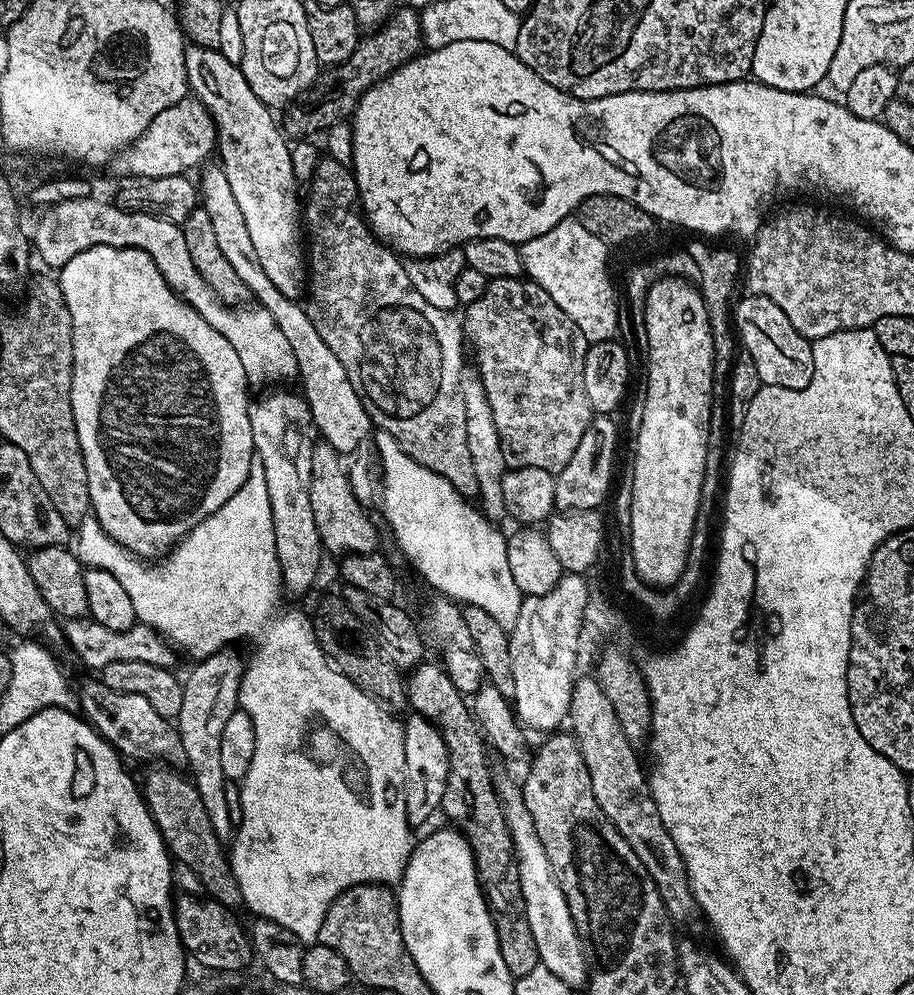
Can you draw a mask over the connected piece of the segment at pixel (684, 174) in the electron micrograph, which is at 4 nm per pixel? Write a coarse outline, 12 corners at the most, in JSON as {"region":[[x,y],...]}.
{"region":[[685,112],[656,128],[656,168],[705,192],[728,180],[724,136]]}

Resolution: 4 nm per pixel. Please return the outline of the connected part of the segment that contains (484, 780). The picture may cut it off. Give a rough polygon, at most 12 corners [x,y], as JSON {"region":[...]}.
{"region":[[439,663],[406,704],[446,742],[442,812],[461,832],[517,978],[541,962],[486,741]]}

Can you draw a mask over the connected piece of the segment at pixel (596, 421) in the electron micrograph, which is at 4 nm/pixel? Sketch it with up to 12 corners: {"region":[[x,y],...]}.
{"region":[[597,415],[555,473],[555,511],[609,499],[616,424]]}

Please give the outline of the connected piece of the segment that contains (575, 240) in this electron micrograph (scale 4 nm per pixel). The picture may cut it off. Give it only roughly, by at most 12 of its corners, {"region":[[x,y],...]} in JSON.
{"region":[[575,218],[519,245],[536,281],[592,339],[621,323],[608,304],[610,248]]}

